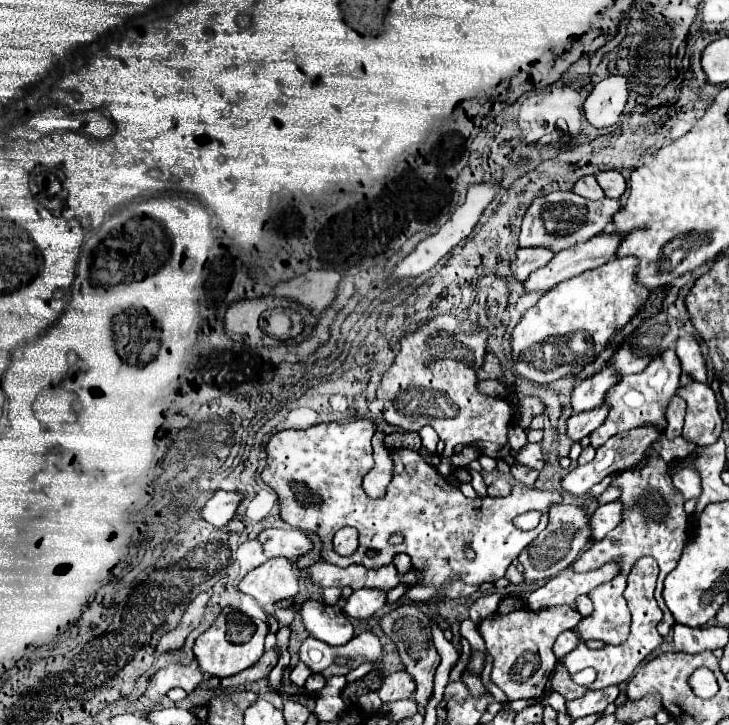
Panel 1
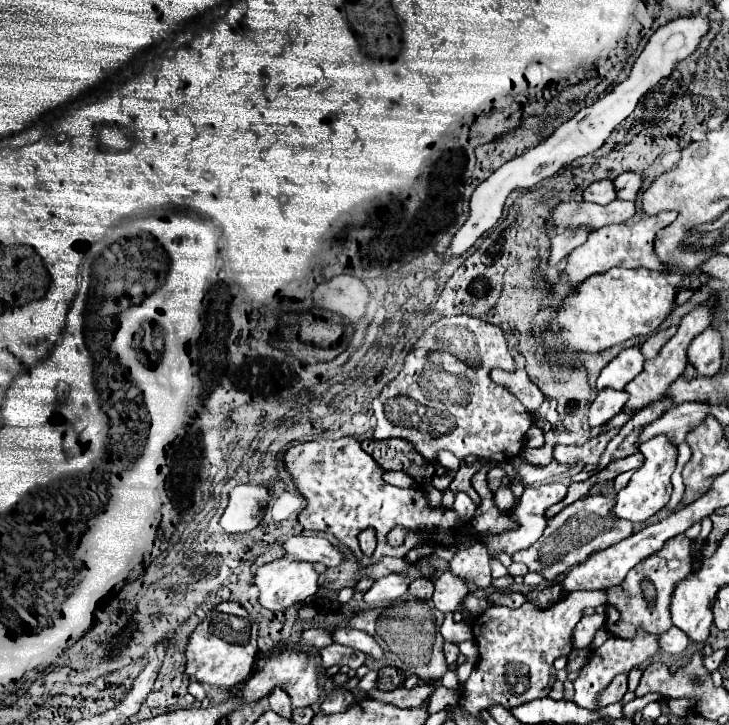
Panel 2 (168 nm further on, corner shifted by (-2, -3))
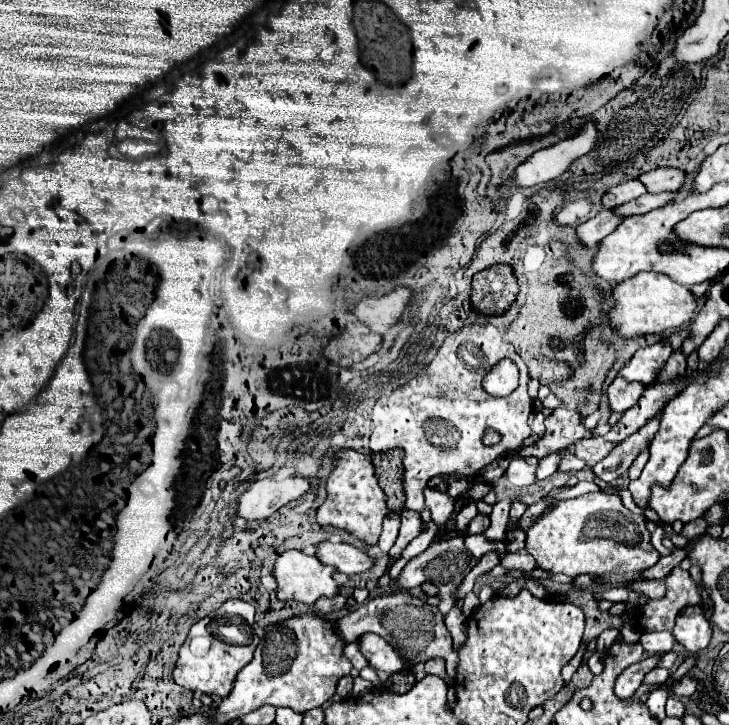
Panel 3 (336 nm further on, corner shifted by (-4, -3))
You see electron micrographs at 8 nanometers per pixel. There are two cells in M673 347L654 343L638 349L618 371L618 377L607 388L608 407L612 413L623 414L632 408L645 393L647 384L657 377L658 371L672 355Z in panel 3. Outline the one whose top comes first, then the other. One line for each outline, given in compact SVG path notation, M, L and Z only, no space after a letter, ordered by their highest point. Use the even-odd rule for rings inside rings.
M659 342L642 347L619 369L618 376L628 382L650 384L657 377L658 371L664 368L672 352L671 345Z
M616 377L607 388L608 407L612 413L623 414L632 408L645 393L647 384L628 382L623 377Z

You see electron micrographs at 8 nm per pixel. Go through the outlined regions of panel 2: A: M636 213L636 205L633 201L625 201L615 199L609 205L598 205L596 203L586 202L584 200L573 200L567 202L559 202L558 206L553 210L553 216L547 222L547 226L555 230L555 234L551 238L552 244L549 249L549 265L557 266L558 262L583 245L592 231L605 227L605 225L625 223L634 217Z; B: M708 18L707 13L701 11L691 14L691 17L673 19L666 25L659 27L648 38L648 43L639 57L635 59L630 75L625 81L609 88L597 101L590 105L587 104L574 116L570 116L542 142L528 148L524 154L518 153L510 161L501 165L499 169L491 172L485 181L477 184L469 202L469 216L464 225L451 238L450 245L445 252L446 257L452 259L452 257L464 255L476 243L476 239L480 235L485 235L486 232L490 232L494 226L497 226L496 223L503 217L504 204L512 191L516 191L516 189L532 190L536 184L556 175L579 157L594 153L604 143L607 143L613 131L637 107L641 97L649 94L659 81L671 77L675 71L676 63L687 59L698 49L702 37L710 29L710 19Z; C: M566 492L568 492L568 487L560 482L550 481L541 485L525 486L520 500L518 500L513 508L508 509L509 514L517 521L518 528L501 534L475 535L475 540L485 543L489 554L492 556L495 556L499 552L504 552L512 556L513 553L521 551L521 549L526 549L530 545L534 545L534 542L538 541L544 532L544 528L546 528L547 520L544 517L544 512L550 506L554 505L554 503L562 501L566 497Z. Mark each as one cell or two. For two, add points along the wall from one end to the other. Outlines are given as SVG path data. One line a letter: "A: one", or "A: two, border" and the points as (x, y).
A: two, border (595, 229), (582, 224), (575, 228), (564, 228), (556, 231)
B: one
C: one

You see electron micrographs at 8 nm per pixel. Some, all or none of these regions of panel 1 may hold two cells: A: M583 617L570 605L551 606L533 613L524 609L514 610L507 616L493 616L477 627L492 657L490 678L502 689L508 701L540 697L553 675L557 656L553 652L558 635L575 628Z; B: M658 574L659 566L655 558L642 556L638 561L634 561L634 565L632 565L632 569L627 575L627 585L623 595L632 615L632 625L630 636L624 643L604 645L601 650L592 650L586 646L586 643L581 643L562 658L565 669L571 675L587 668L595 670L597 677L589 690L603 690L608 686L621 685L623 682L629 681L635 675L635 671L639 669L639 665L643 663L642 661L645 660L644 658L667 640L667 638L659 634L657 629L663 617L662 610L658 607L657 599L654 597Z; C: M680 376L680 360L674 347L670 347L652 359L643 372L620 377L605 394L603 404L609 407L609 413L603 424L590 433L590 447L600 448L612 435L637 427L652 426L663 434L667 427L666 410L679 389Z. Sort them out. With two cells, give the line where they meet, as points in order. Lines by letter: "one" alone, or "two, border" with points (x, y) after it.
A: one
B: one
C: one

